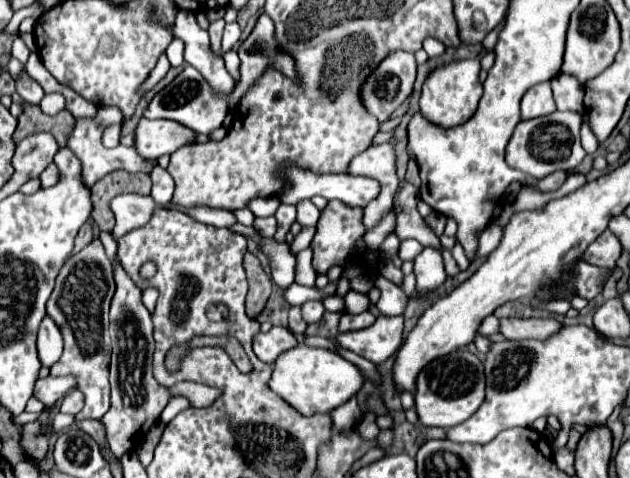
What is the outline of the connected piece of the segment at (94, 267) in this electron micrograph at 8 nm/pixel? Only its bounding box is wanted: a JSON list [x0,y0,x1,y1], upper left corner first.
[47,238,115,420]

